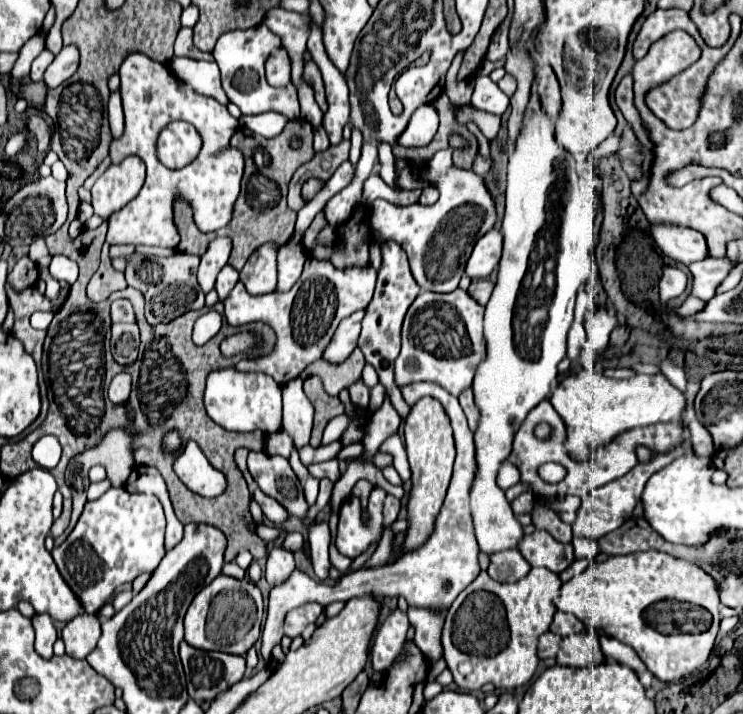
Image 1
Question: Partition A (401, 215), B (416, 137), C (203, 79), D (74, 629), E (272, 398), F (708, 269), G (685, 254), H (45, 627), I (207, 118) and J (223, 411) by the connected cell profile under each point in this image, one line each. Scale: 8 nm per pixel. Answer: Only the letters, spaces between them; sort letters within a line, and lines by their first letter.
A
B
C
D
E J
F
G
H
I

